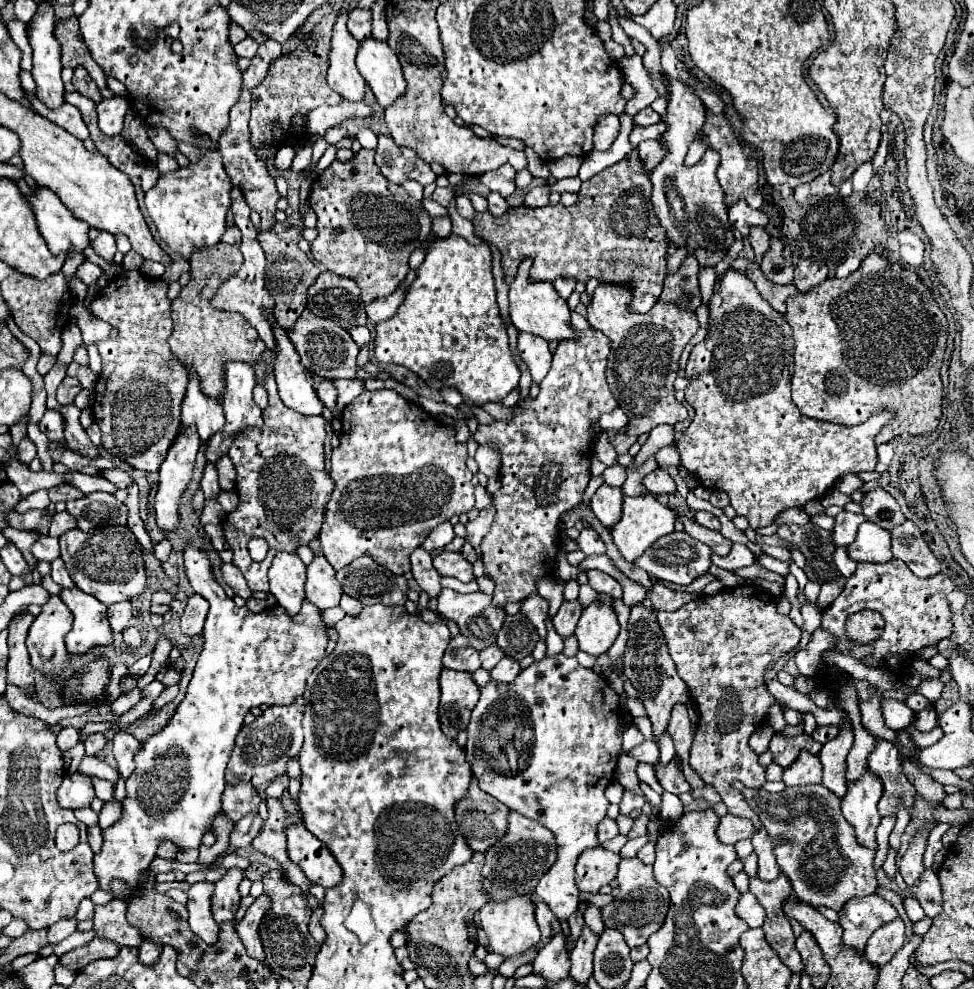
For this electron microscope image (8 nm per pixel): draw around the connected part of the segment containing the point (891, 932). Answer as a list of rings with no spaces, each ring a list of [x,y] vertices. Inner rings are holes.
[[[894,919],[890,923],[884,923],[880,929],[872,933],[864,957],[874,967],[882,967],[902,945],[904,945],[904,923],[902,919]]]

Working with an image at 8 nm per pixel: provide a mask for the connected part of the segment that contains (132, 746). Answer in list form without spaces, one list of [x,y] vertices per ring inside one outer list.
[[[120,731],[114,741],[114,757],[118,761],[118,773],[122,779],[128,779],[134,773],[134,755],[142,749],[142,743],[130,733]]]

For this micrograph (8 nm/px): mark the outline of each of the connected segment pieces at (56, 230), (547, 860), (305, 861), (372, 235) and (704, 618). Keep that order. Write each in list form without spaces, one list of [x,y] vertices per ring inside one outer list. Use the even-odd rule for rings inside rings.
[[[48,187],[32,189],[32,193],[26,199],[34,211],[38,231],[42,233],[52,253],[70,249],[84,251],[90,245],[90,227],[84,225],[84,221],[76,221],[68,207]]]
[[[516,811],[508,813],[508,831],[502,839],[498,839],[488,851],[484,853],[482,865],[482,891],[488,893],[488,901],[508,901],[518,895],[530,895],[532,901],[536,899],[534,887],[540,877],[554,865],[556,859],[556,841],[554,835],[544,829],[540,823],[522,817]]]
[[[288,825],[288,857],[304,871],[304,875],[322,885],[324,889],[336,887],[342,881],[342,869],[338,861],[328,853],[328,847],[322,841],[316,841],[304,825]]]
[[[360,149],[360,153],[354,155],[348,163],[334,161],[322,175],[316,177],[316,181],[312,183],[310,207],[318,215],[318,225],[316,225],[318,237],[312,243],[314,259],[320,265],[324,265],[328,271],[356,281],[362,291],[364,303],[370,303],[376,297],[390,295],[404,281],[410,269],[408,267],[410,253],[418,249],[422,243],[426,243],[432,229],[430,217],[422,209],[420,201],[412,199],[400,185],[388,183],[374,163],[374,153],[366,149]],[[334,227],[342,227],[344,233],[334,235],[332,233]]]
[[[738,585],[712,597],[700,595],[678,611],[660,611],[656,617],[678,675],[688,685],[700,713],[688,763],[706,785],[722,793],[722,803],[730,815],[748,817],[760,831],[760,819],[730,783],[742,781],[746,787],[762,787],[766,783],[764,767],[760,767],[758,755],[748,745],[750,735],[764,723],[768,709],[776,705],[776,699],[766,689],[764,671],[800,643],[802,631],[790,617],[780,615],[774,607],[774,597],[756,585]]]

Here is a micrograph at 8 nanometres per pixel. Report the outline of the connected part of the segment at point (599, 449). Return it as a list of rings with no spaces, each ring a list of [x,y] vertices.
[[[602,431],[602,435],[600,435],[600,443],[596,445],[596,457],[602,461],[602,463],[606,463],[606,467],[612,467],[614,465],[614,461],[616,461],[616,451],[614,451],[614,447],[608,443],[608,435]]]

